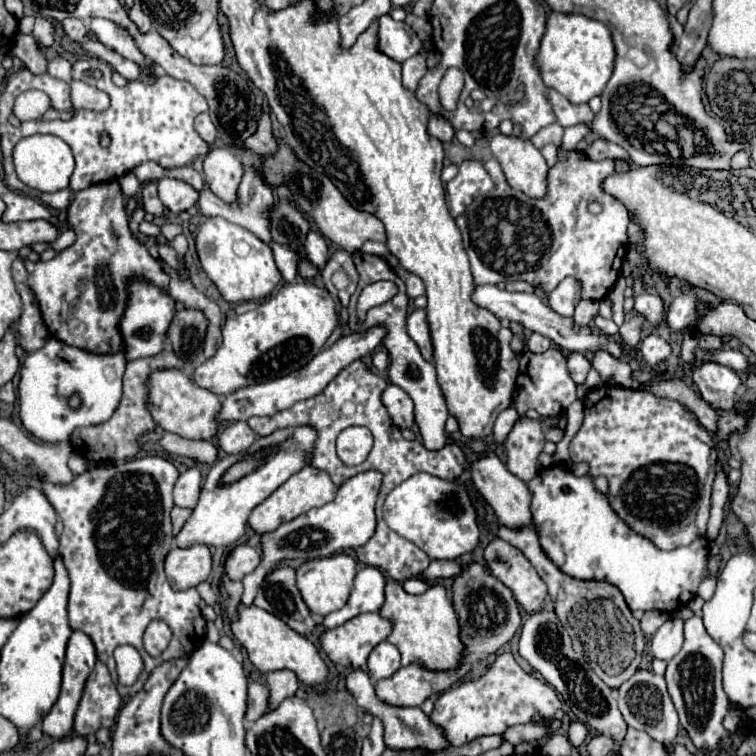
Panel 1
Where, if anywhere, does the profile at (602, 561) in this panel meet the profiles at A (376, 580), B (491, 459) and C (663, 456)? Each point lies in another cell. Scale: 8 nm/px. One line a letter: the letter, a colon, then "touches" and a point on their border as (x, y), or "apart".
A: apart
B: touches (530, 505)
C: touches (642, 535)

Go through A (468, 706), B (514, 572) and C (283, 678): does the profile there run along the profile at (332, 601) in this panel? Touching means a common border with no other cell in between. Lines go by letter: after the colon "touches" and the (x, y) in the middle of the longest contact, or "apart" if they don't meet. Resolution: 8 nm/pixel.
A: apart
B: apart
C: apart

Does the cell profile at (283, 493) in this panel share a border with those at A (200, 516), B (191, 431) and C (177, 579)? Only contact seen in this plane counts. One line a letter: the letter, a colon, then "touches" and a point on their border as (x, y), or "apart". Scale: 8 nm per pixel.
A: touches (271, 493)
B: apart
C: apart

